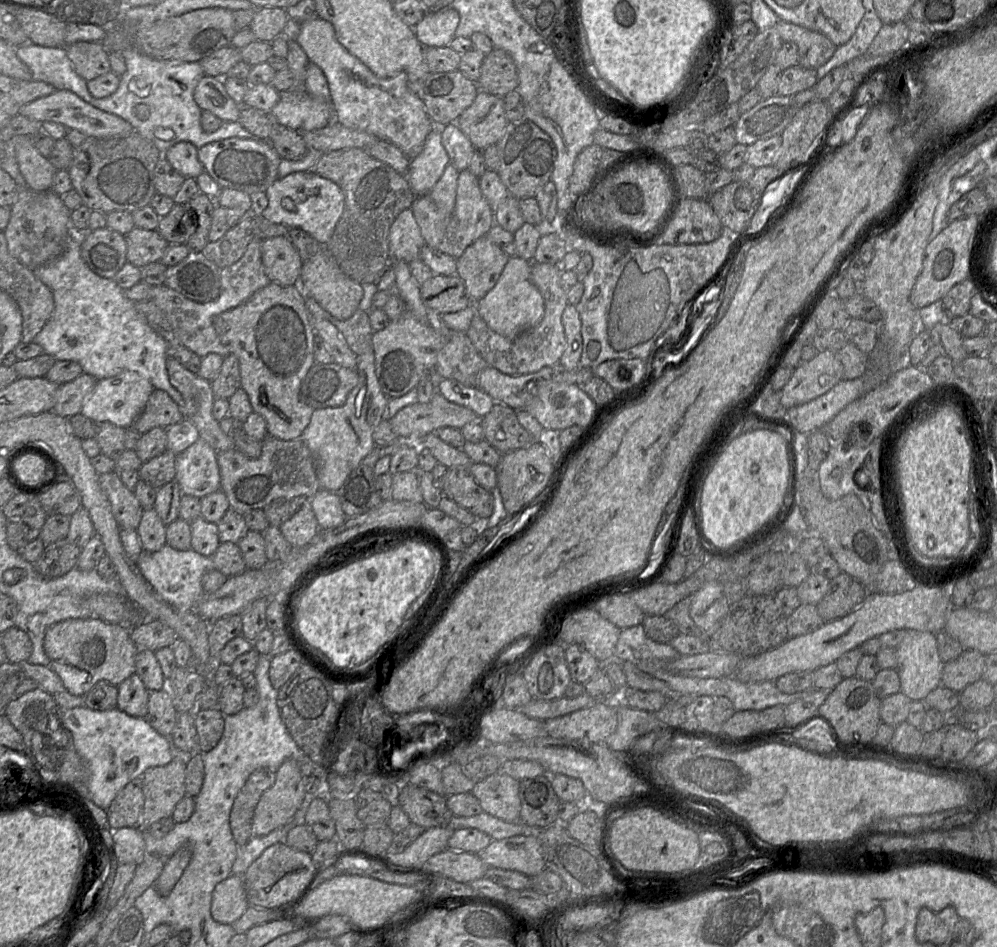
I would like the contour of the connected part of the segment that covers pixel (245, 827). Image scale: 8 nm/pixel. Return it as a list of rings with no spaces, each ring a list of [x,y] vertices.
[[[266,768],[257,769],[250,774],[235,797],[229,815],[229,825],[238,847],[245,846],[252,838],[254,810],[263,792],[274,782],[275,773]]]

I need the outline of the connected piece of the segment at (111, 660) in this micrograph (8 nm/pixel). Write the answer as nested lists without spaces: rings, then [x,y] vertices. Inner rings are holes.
[[[98,618],[57,622],[47,628],[44,637],[44,650],[50,659],[50,667],[66,690],[75,696],[84,696],[99,681],[118,686],[136,671],[135,658],[139,648],[130,636],[130,629]]]

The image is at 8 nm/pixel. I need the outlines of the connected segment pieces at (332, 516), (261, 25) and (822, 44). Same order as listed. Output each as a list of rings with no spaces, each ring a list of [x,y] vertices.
[[[320,489],[311,498],[311,505],[320,530],[338,527],[347,518],[342,510],[340,499],[335,492]]]
[[[265,7],[258,8],[249,26],[256,40],[271,43],[281,36],[289,20],[286,9]]]
[[[786,21],[775,25],[783,42],[793,42],[799,51],[799,66],[818,69],[834,54],[837,46],[825,35]]]

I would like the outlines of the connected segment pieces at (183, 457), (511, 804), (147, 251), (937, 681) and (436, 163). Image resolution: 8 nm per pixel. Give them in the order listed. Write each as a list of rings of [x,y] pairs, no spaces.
[[[200,437],[176,456],[175,470],[183,495],[201,500],[221,490],[217,451]]]
[[[503,773],[492,774],[475,783],[471,793],[479,801],[483,812],[506,822],[517,822],[520,816],[519,781]]]
[[[134,227],[125,235],[127,242],[127,261],[136,267],[161,261],[169,243],[156,230]]]
[[[907,630],[907,634],[897,647],[895,670],[900,679],[900,692],[911,701],[923,701],[927,695],[941,685],[944,663],[940,659],[936,633]]]
[[[434,126],[419,154],[411,159],[405,174],[416,197],[429,194],[450,163],[442,143],[442,127]]]

